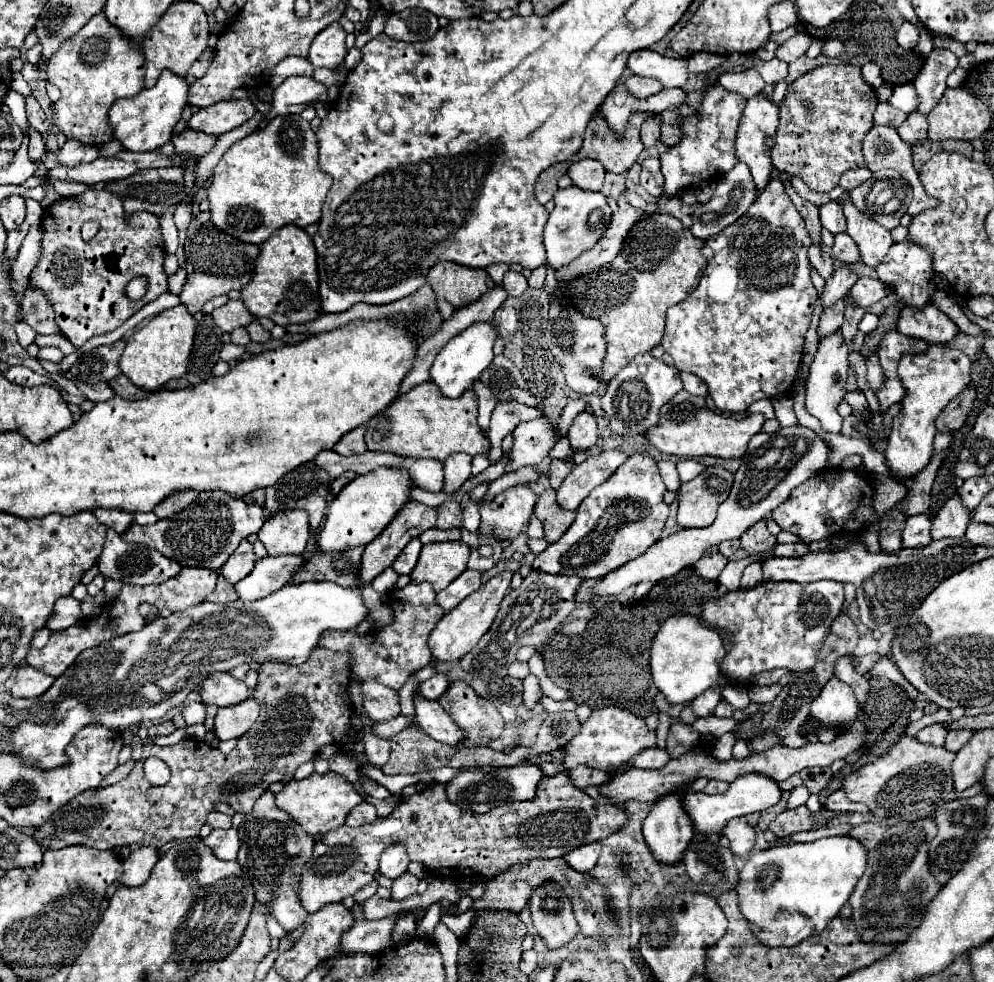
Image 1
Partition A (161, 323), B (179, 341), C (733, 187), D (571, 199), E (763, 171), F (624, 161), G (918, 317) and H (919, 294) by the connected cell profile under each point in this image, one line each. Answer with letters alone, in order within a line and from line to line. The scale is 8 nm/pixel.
A B
C
D
E
F
G
H

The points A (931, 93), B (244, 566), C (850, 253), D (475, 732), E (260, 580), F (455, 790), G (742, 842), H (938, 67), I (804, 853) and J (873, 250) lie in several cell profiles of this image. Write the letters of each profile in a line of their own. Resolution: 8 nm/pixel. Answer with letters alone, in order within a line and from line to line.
A H
B
C
D
E
F
G
I
J

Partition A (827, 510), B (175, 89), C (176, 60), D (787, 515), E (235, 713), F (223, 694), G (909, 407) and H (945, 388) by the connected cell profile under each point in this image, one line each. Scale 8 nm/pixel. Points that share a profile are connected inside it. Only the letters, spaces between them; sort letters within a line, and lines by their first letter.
A D
B
C
E
F
G H

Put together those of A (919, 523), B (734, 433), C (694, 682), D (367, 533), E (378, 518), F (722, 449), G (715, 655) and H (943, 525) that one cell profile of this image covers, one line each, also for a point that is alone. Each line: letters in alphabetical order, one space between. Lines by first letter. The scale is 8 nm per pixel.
A
B F
C G
D E
H

